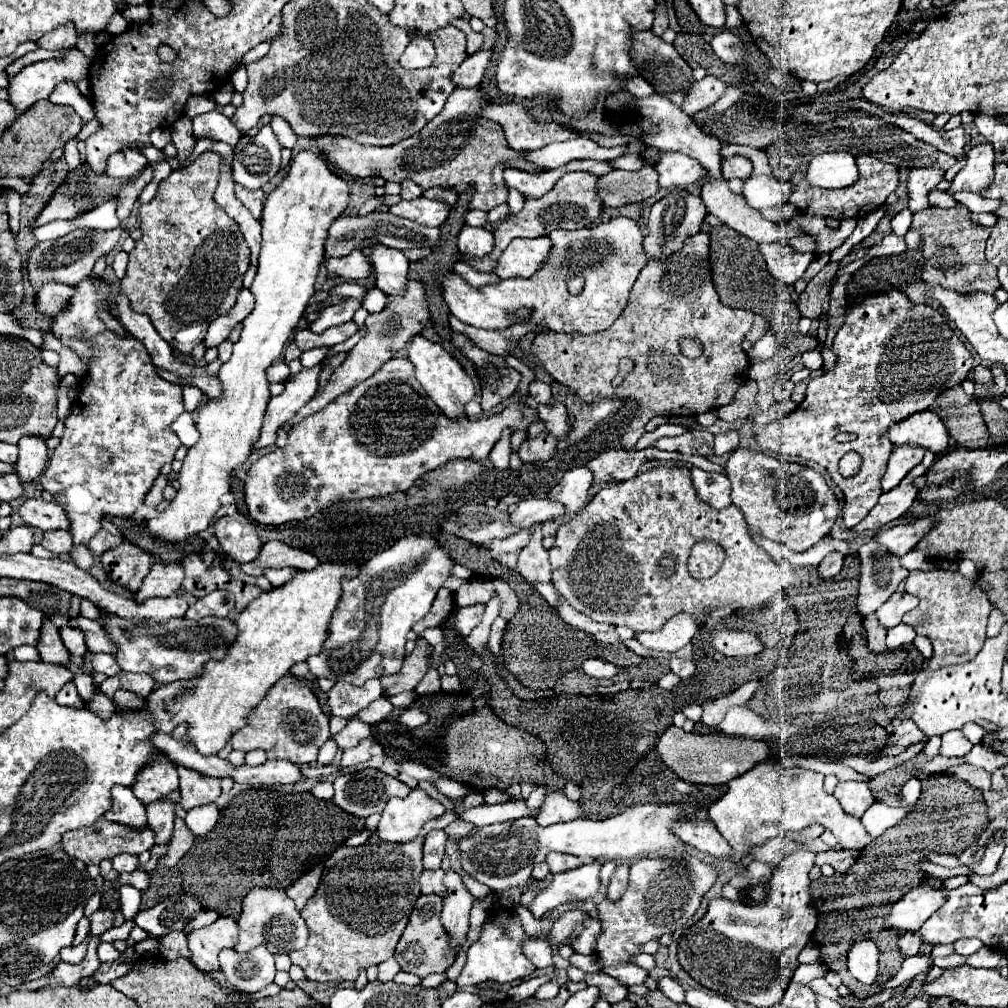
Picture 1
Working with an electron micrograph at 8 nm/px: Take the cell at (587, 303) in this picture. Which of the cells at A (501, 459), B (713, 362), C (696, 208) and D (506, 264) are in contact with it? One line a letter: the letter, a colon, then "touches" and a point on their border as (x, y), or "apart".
A: apart
B: touches (615, 318)
C: touches (643, 248)
D: touches (538, 269)

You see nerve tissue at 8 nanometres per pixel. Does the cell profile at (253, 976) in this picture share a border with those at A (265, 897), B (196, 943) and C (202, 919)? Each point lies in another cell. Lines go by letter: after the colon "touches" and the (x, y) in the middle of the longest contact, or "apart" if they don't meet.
A: touches (253, 949)
B: touches (219, 954)
C: apart

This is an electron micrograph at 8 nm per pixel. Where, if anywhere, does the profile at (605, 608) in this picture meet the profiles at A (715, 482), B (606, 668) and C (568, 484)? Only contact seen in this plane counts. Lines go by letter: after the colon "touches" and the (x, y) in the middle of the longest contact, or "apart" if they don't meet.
A: touches (702, 499)
B: apart
C: touches (578, 511)

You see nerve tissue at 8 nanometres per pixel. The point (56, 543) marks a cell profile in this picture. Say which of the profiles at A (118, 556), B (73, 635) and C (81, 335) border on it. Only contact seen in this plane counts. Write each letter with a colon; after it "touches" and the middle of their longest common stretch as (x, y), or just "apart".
A: apart
B: apart
C: touches (71, 537)

